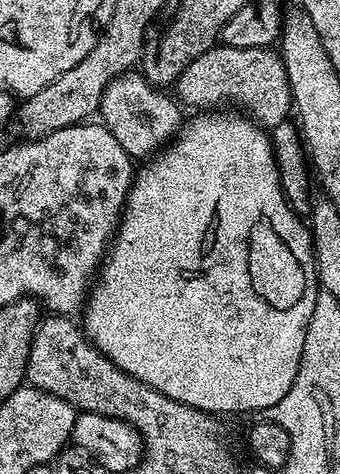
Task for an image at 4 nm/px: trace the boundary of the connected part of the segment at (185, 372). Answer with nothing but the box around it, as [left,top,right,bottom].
[81,113,320,413]

